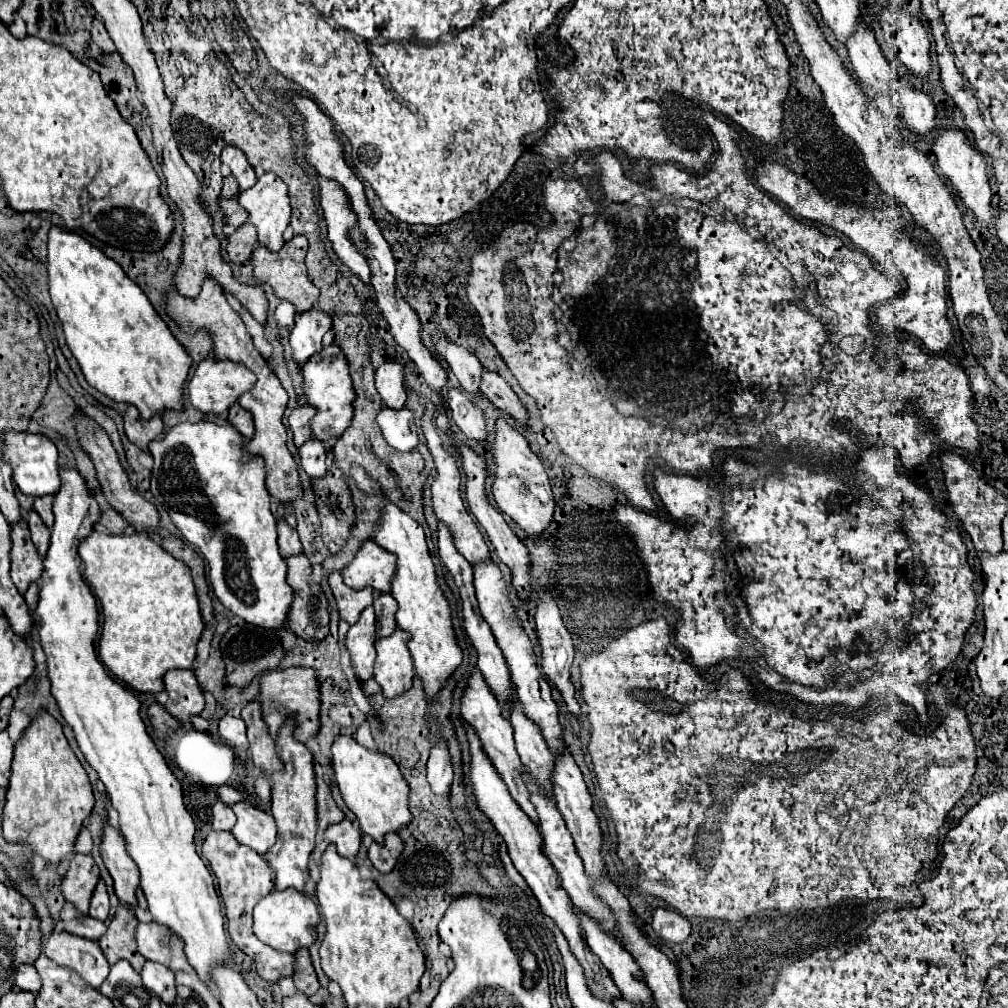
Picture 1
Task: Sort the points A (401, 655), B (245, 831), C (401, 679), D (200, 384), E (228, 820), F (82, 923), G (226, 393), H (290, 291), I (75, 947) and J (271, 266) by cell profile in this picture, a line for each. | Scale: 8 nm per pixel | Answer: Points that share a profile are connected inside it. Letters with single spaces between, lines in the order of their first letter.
A C
B
D G
E
F
H J
I

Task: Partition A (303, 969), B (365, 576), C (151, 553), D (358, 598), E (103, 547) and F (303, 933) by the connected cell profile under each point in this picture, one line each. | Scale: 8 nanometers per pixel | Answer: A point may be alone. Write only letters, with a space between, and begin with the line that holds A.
A
B
C E
D
F

